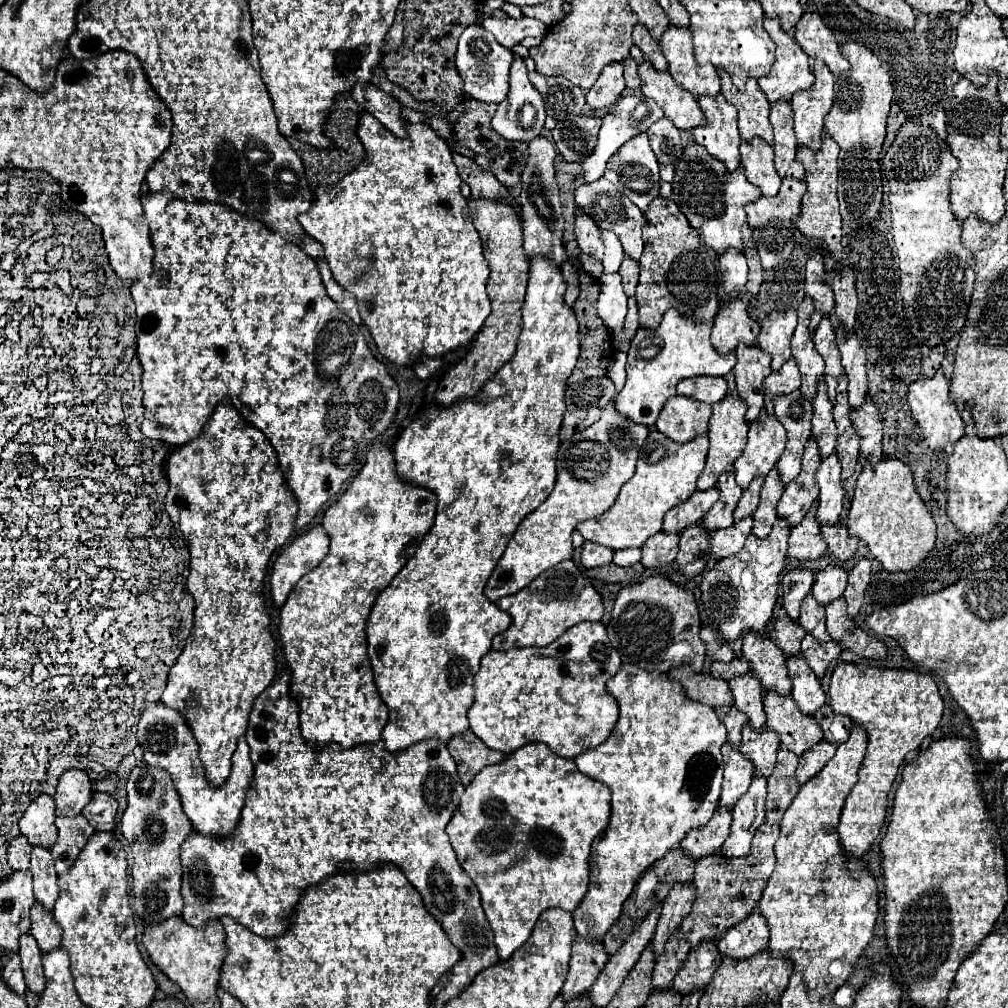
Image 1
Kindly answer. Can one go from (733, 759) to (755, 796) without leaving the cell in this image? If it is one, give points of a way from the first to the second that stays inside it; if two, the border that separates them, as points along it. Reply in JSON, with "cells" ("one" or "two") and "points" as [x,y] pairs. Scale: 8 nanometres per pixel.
{"cells":"two","points":[[732,809],[737,800],[749,789],[754,775]]}

